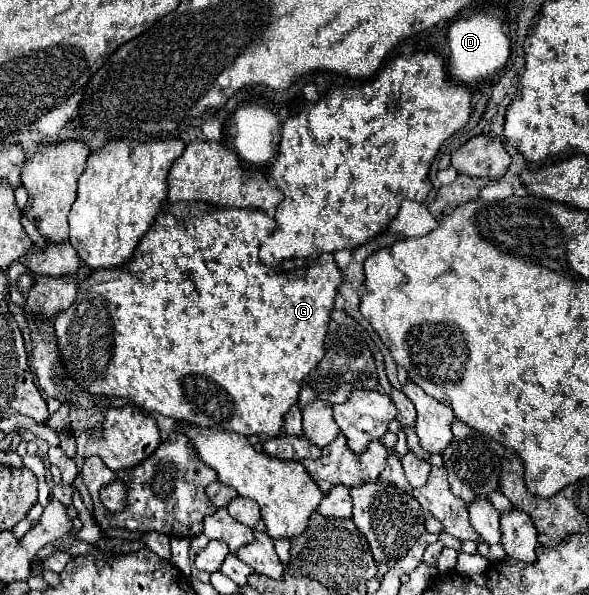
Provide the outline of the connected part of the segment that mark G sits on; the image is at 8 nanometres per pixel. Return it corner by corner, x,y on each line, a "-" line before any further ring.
162,201
160,213
156,215
150,231
136,245
132,259
118,267
94,269
86,277
86,281
80,283
74,305
70,305
66,311
56,313
54,325
56,325
56,335
60,339
60,351
66,371
96,395
128,397
136,405
148,411
158,411
164,417
172,417
176,421
184,419
202,427
236,431
246,437
262,433
266,433
268,437
276,437
284,425
284,413
292,407
292,403
298,401
298,391
304,377
312,371
312,365
316,365
324,357
324,335
328,329
328,319
338,285
342,283
342,273
338,271
334,255
330,253
320,255
316,263
306,267
306,271
302,271
300,275
294,271
278,273
272,267
264,265
258,259
258,249
268,245
270,233
274,229
276,229
274,219
270,219
260,209
228,209
228,207
212,207
206,203

